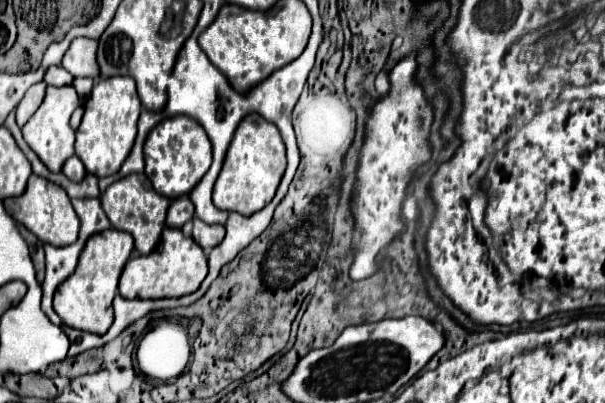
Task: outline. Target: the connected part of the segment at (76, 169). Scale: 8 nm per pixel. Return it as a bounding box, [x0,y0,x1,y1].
[62,156,86,182]

